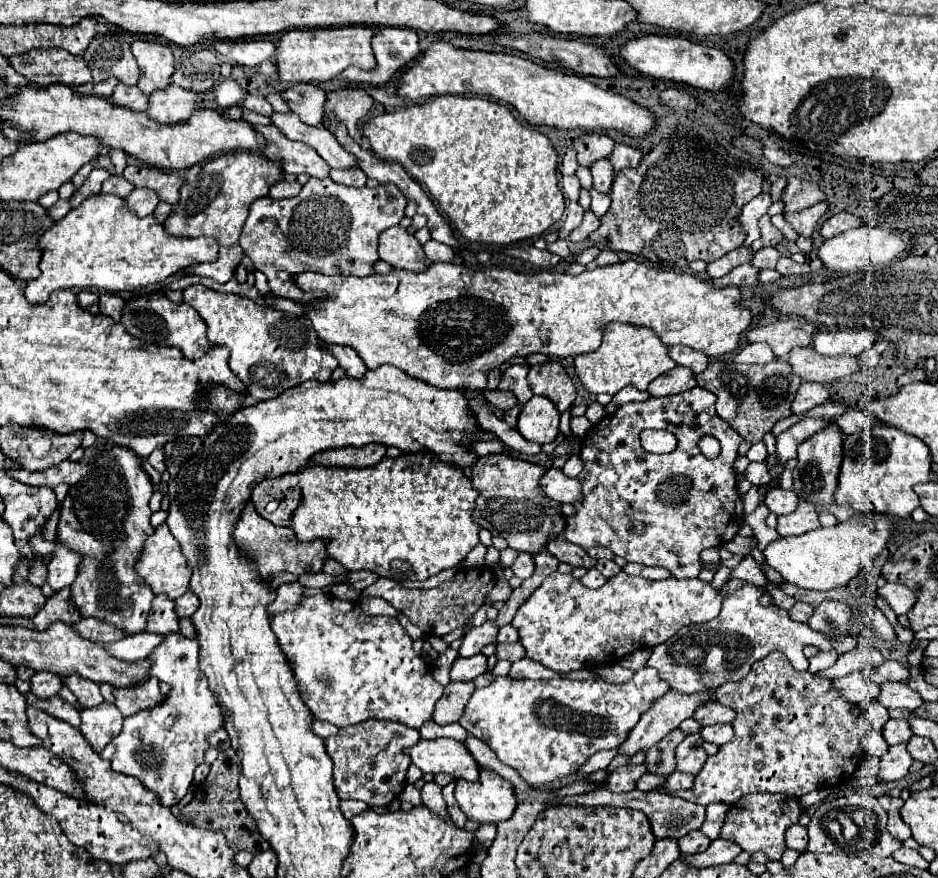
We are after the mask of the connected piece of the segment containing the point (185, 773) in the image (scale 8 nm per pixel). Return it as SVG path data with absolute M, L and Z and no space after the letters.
M167 633L161 647L155 647L149 655L149 661L149 675L169 683L171 691L157 707L125 717L121 733L101 751L101 757L111 761L113 771L137 777L161 797L163 805L171 807L187 793L195 767L203 763L205 751L211 747L207 737L223 727L223 719L221 707L199 669L199 641L195 637Z

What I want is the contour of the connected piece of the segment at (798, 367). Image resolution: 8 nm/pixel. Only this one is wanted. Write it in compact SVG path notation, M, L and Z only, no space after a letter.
M793 347L789 353L789 365L793 367L793 373L803 381L817 383L831 383L859 371L857 357L823 357L817 355L813 347Z

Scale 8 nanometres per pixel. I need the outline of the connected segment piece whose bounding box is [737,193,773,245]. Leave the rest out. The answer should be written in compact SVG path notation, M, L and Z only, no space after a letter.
M761 193L761 195L757 195L757 197L753 197L745 207L743 207L743 211L741 211L741 215L739 215L739 227L745 231L745 243L743 245L751 245L753 241L757 241L759 239L759 225L757 225L757 221L767 213L767 209L769 209L769 205L771 205L773 201L771 201L771 195L769 193Z

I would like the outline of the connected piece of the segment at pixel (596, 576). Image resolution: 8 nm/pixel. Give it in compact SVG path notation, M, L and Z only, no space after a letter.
M593 567L593 569L587 571L585 577L581 577L581 581L583 581L583 585L587 585L587 587L601 587L601 585L607 581L607 577L603 577L603 575Z

